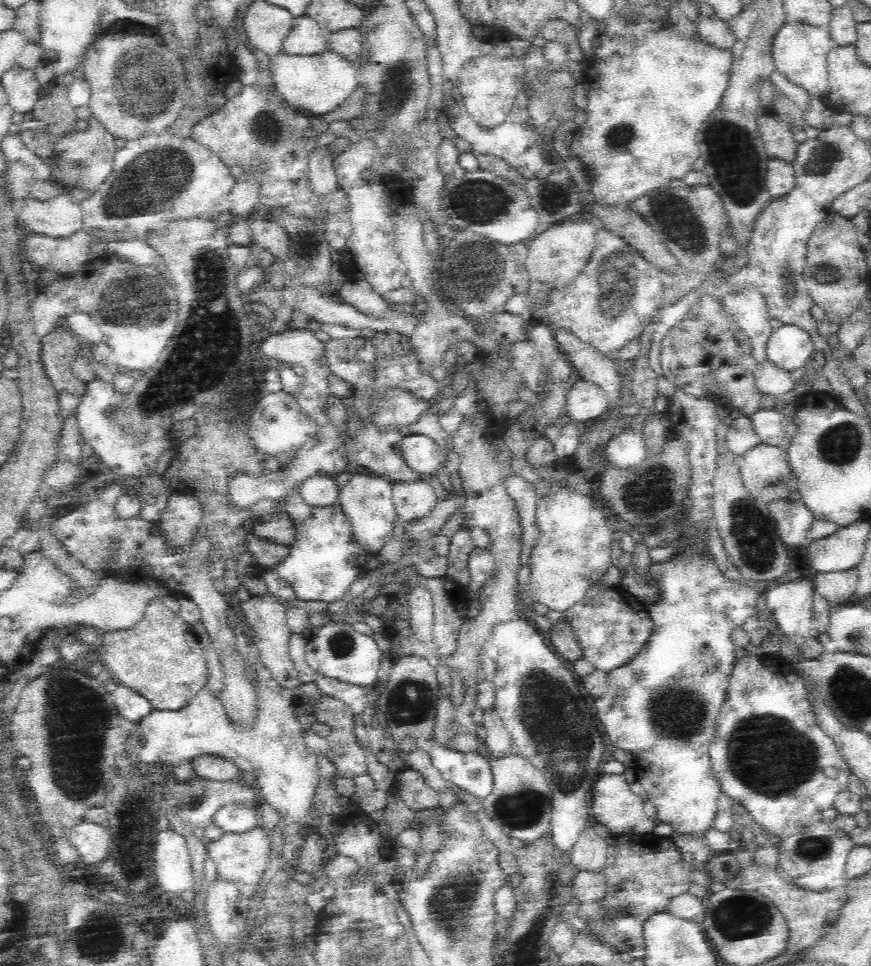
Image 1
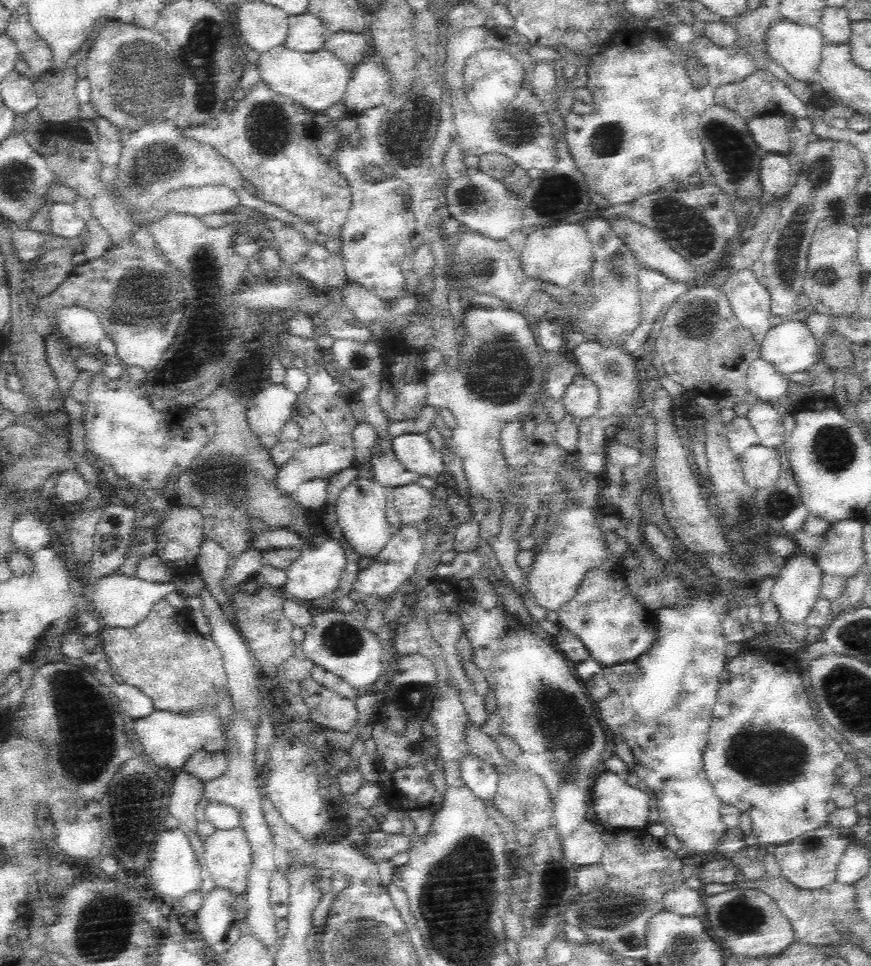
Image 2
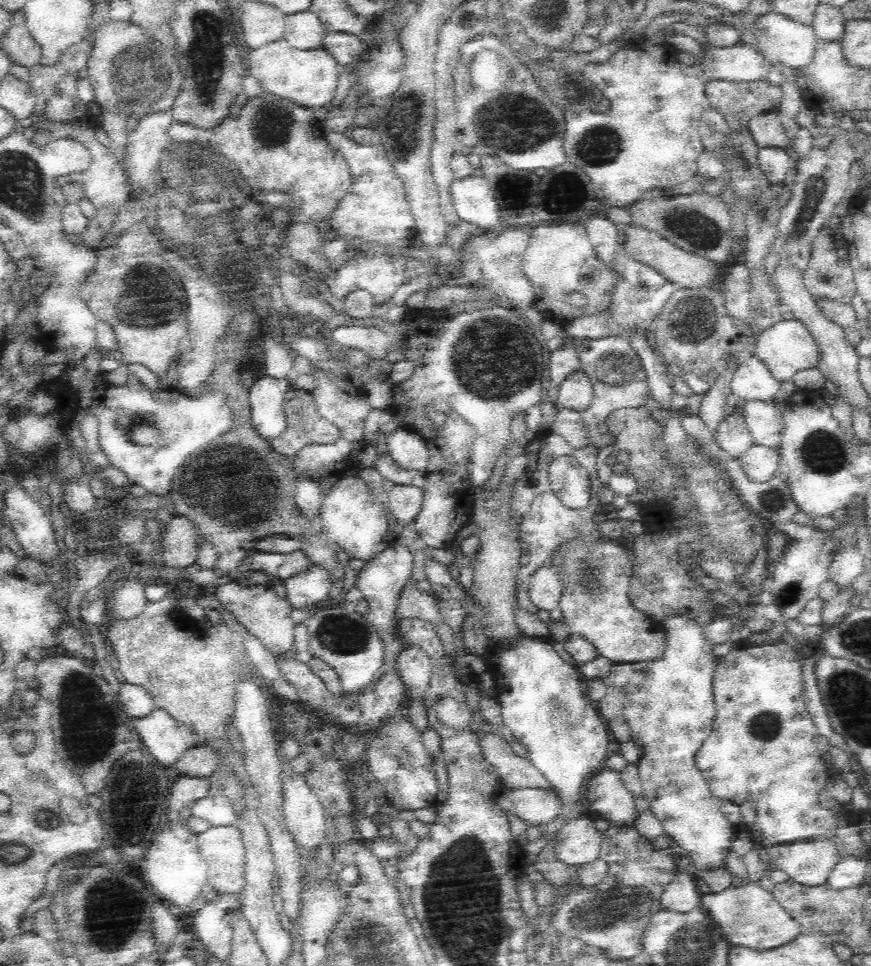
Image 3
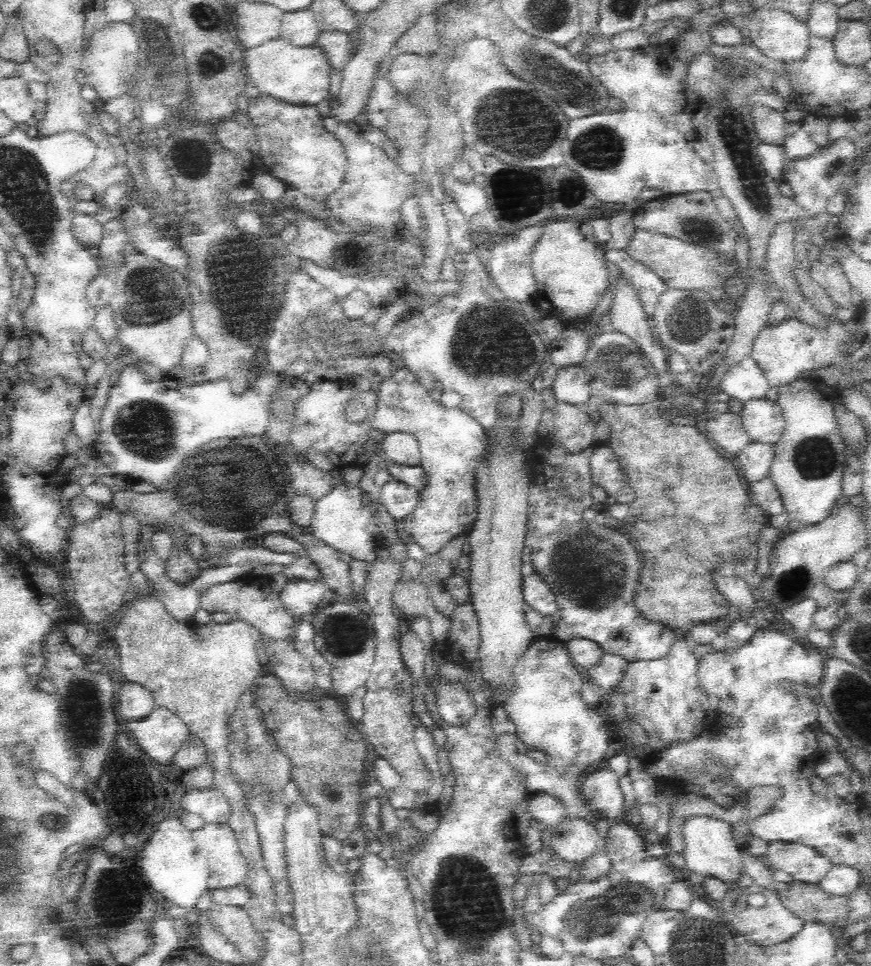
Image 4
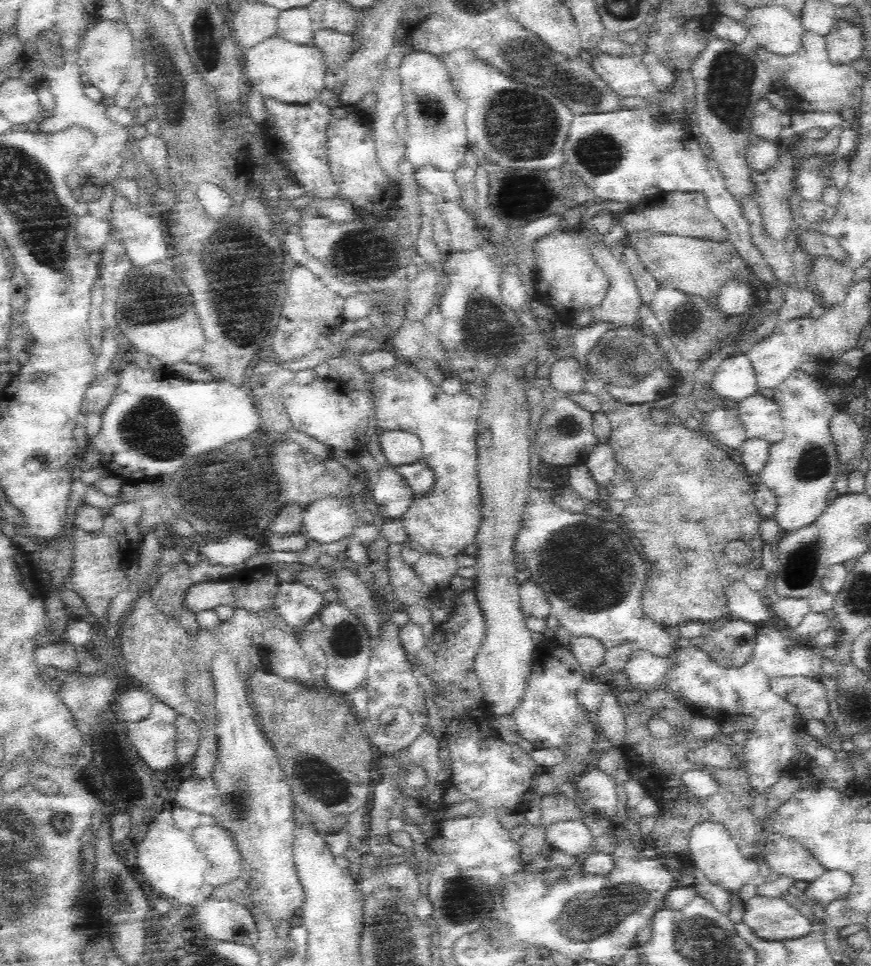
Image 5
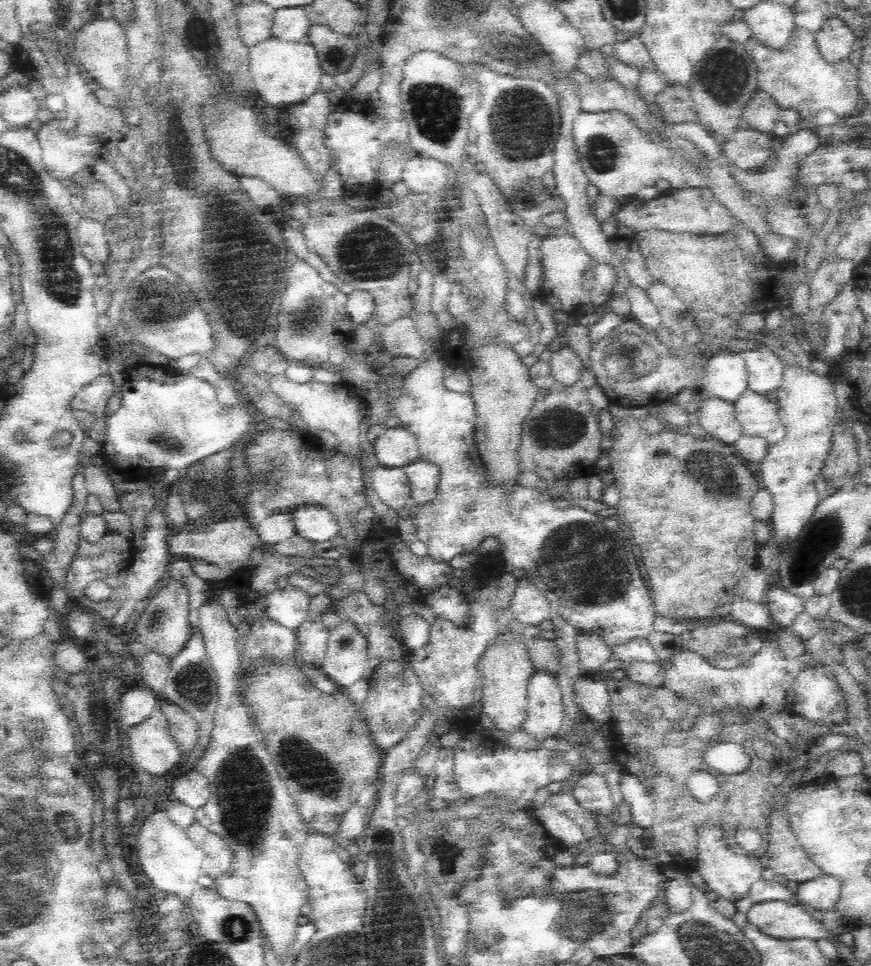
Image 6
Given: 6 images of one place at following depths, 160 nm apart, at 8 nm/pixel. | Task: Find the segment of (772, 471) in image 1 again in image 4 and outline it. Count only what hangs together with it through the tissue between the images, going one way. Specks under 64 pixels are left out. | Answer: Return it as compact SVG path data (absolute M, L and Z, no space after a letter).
M750 442L746 449L733 456L743 479L748 485L768 477L770 464L774 460L774 446L762 442Z

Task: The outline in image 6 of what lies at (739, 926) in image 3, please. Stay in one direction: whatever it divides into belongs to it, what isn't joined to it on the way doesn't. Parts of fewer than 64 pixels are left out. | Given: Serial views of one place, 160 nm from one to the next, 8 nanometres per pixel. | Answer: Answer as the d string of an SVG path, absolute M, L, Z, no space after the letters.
M767 900L754 903L747 913L748 923L774 938L830 939L822 922L814 920L809 910L794 902Z

